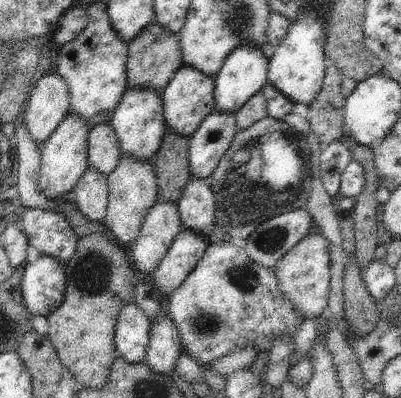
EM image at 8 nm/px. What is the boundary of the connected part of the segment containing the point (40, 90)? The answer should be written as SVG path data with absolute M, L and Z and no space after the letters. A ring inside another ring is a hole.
M57 73L40 78L20 115L20 125L35 144L43 146L46 140L70 113L72 100L67 82Z

